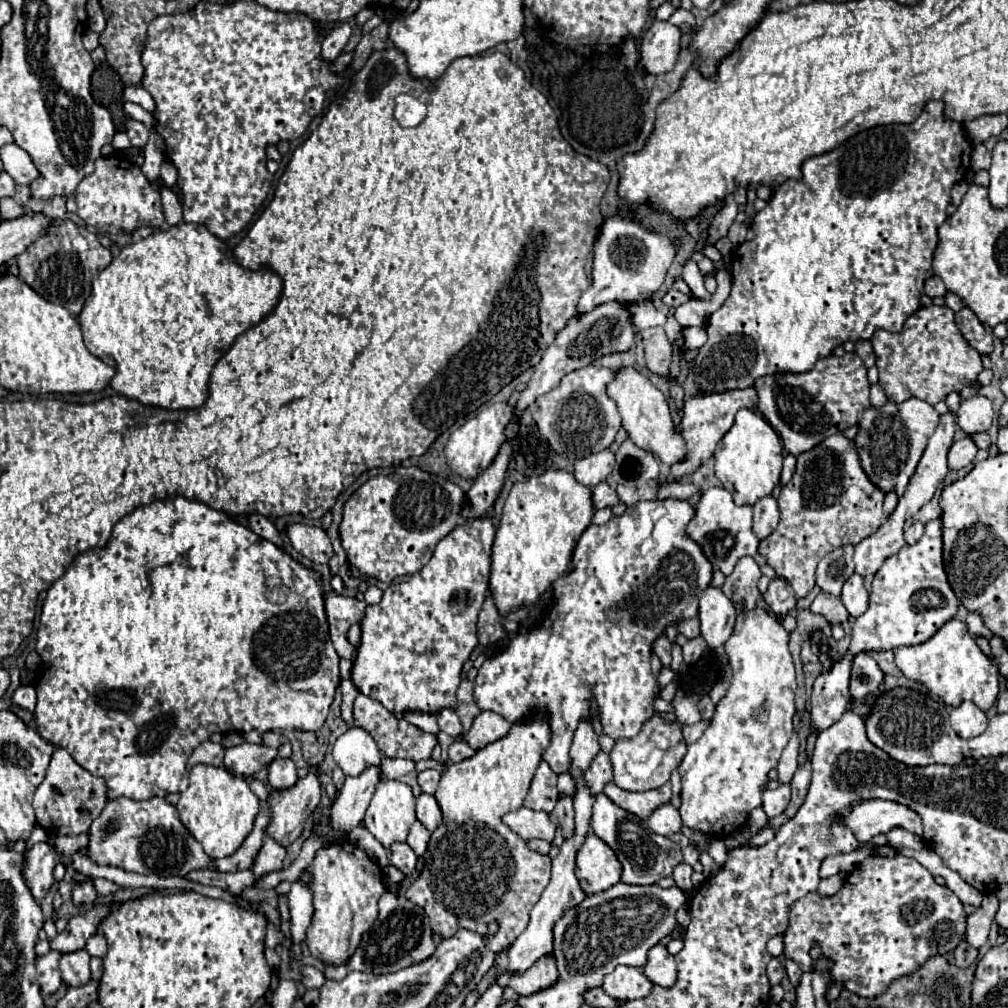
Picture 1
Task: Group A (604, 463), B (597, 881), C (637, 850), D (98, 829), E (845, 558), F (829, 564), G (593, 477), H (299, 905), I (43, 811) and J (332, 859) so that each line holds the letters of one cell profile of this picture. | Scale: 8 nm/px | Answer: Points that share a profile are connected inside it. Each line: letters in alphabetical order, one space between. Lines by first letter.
A G
B
C
D
E F
H
I
J

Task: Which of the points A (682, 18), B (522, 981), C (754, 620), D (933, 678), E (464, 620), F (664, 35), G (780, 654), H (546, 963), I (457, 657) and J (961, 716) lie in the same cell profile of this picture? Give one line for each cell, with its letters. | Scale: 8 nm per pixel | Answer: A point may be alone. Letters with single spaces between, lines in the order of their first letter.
A
B H
C G
D
E I
F
J

